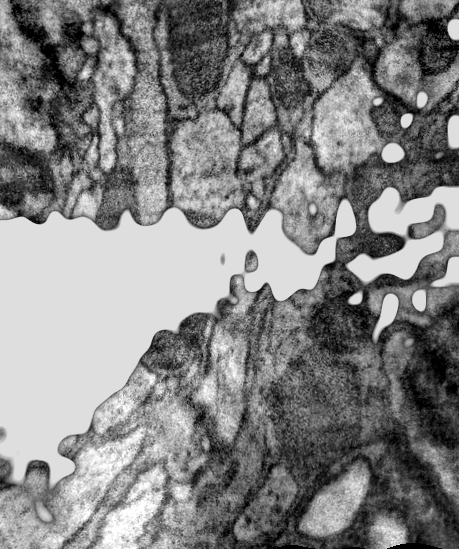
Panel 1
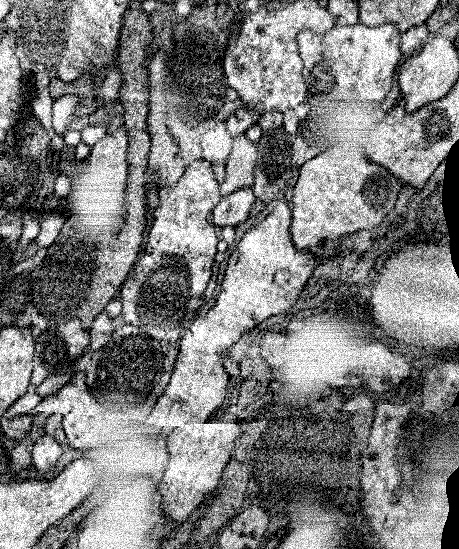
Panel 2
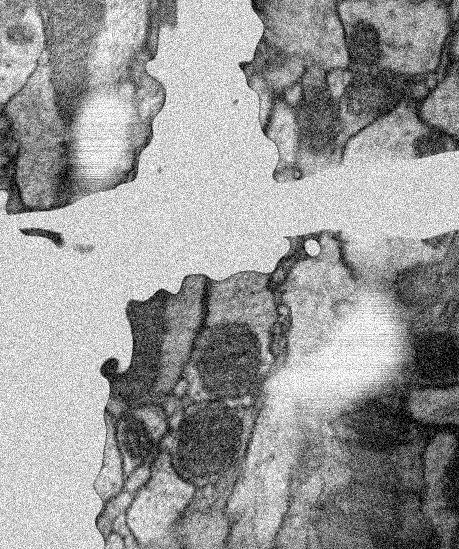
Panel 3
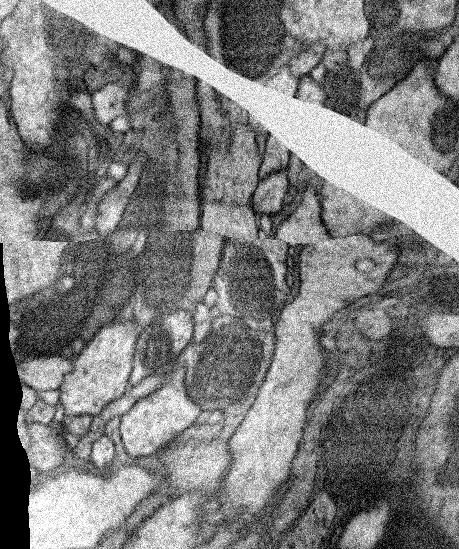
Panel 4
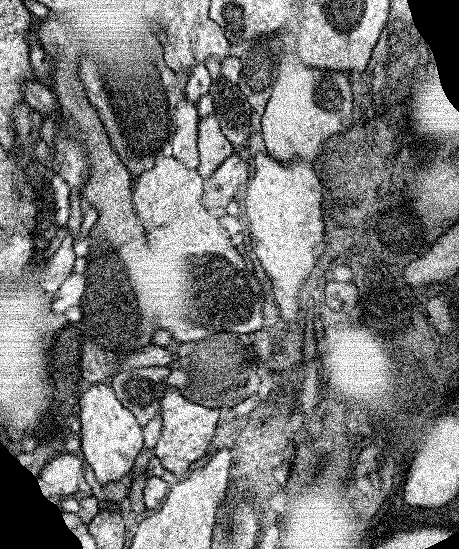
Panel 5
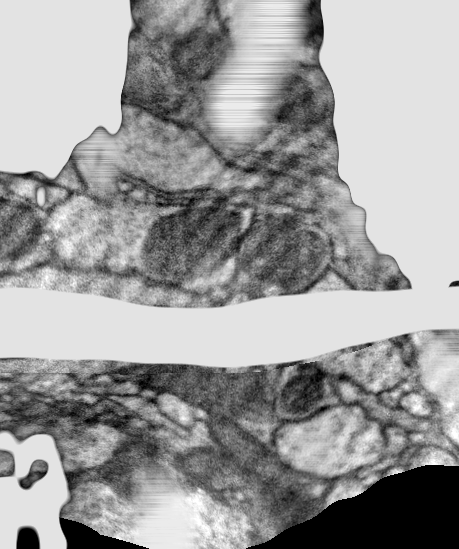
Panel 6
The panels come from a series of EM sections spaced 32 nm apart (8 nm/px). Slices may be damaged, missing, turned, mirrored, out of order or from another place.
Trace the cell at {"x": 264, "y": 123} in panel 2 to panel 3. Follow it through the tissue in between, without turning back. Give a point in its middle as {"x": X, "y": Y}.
{"x": 315, "y": 76}

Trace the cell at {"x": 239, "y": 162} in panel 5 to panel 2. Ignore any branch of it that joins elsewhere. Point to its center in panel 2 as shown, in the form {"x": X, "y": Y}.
{"x": 234, "y": 210}

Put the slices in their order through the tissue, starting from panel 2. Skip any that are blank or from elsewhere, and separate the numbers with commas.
2, 4, 3, 1, 6, 5

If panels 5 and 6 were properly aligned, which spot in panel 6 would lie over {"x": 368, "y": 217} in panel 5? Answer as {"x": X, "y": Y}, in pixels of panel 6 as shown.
{"x": 177, "y": 79}

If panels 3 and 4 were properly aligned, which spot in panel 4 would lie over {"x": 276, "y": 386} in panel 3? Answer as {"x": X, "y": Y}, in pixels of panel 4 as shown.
{"x": 294, "y": 314}

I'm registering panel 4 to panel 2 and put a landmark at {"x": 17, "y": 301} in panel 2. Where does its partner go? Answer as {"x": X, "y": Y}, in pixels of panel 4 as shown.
{"x": 118, "y": 298}

